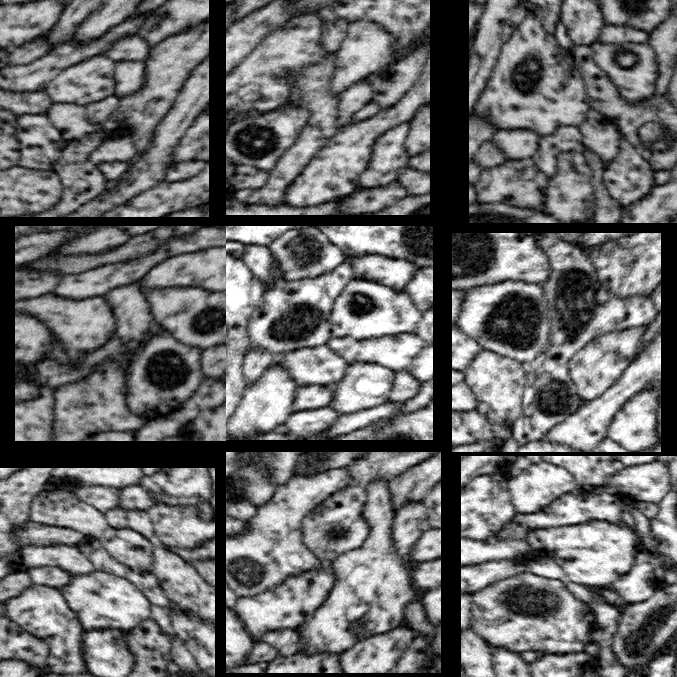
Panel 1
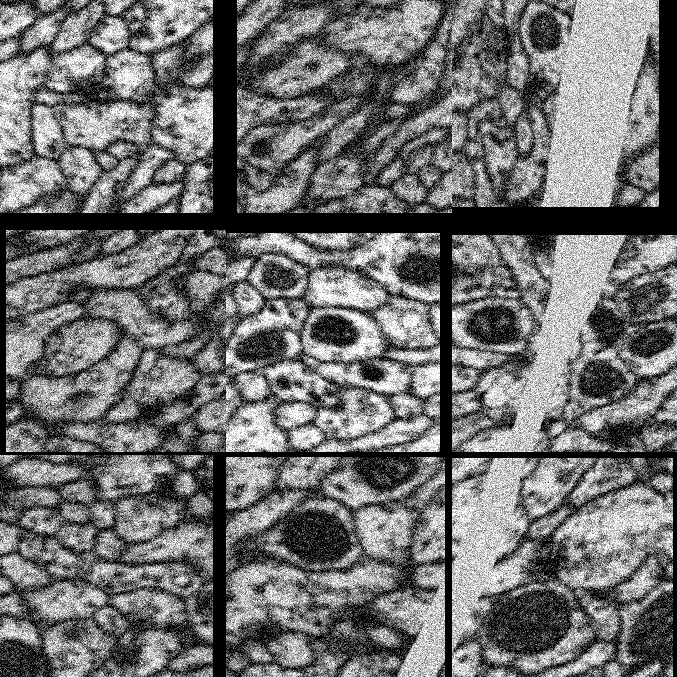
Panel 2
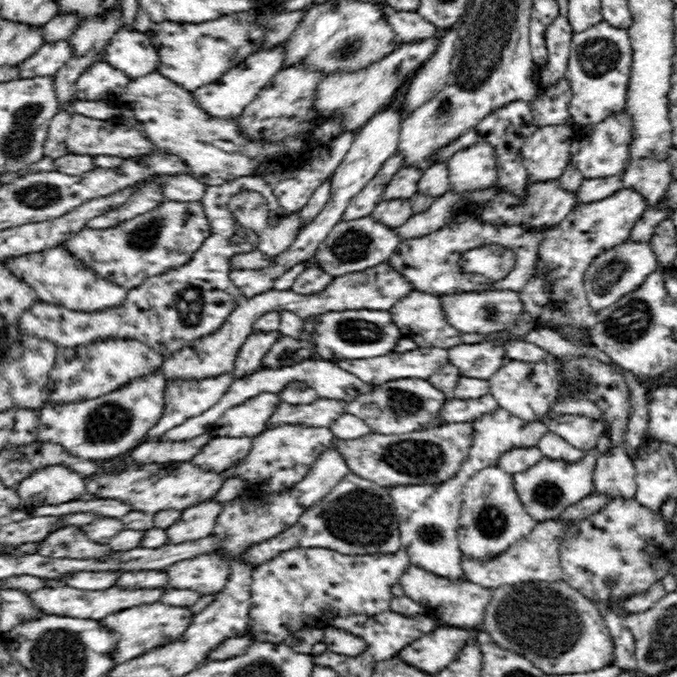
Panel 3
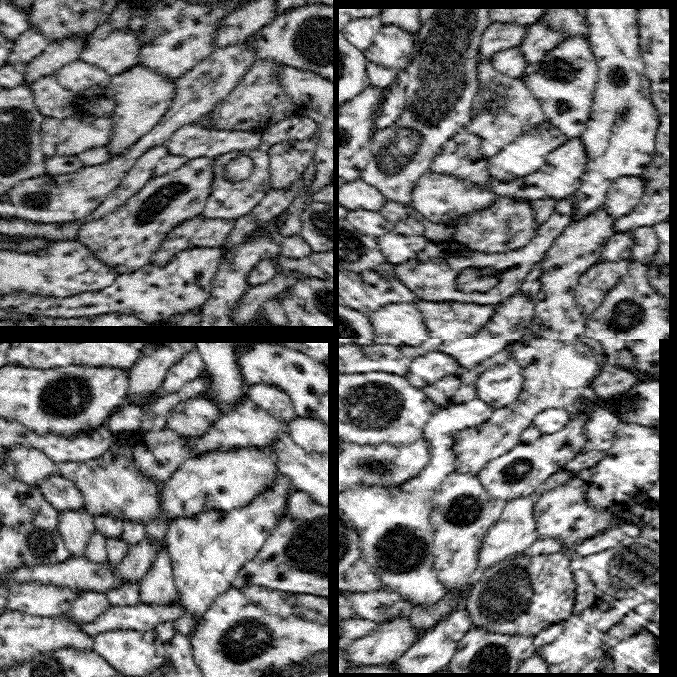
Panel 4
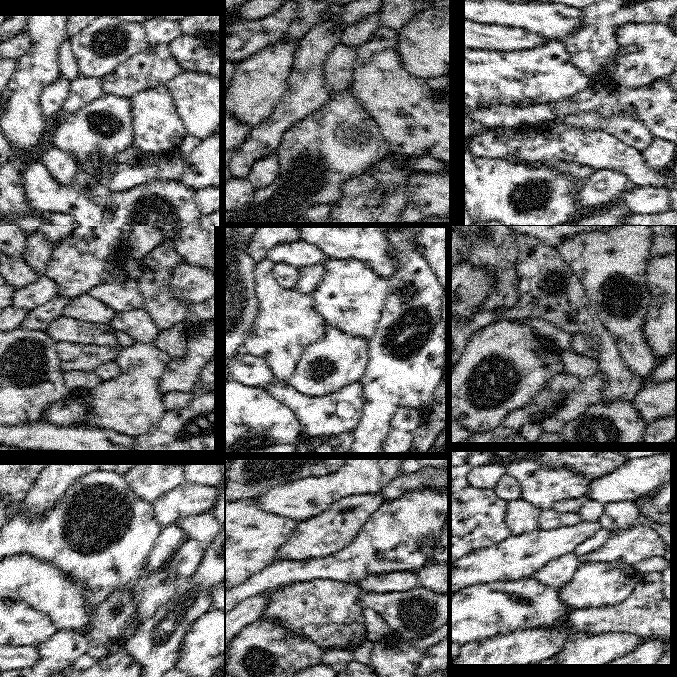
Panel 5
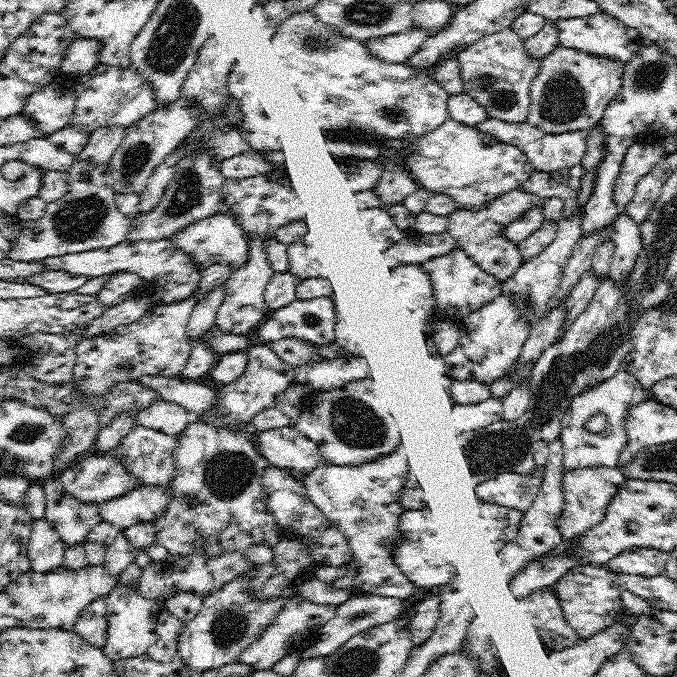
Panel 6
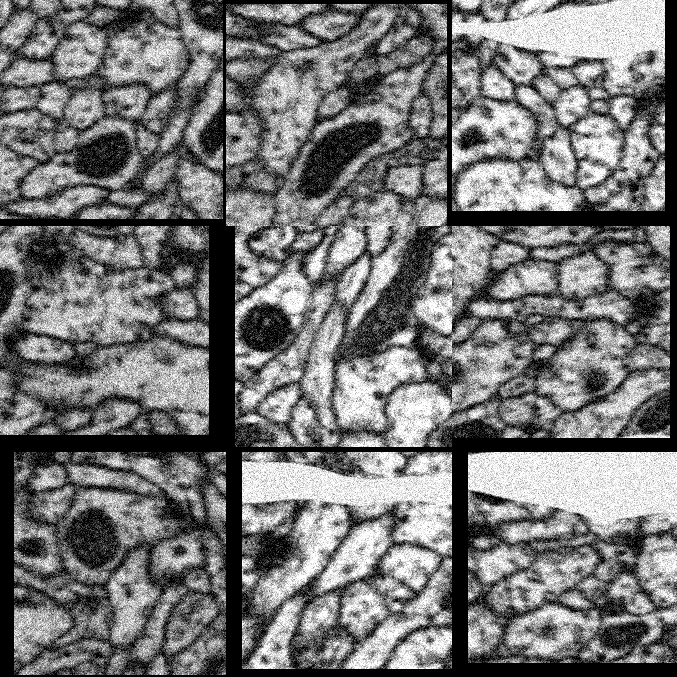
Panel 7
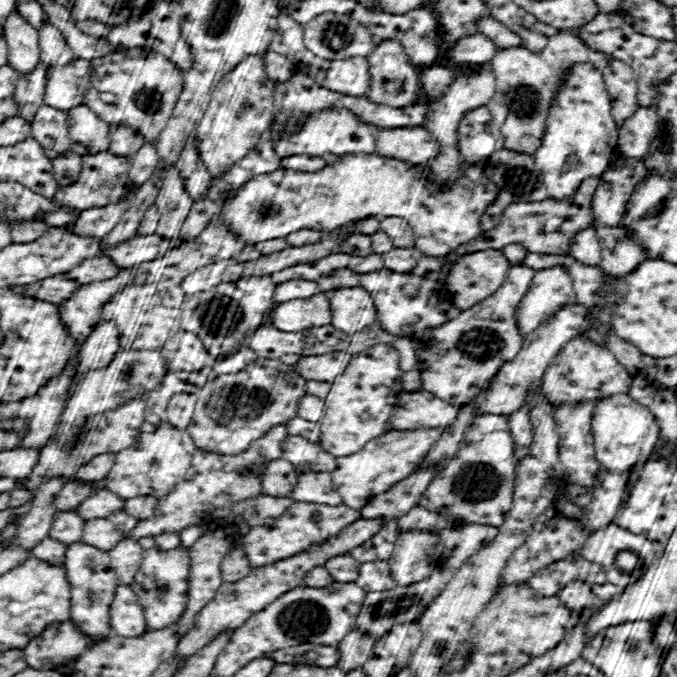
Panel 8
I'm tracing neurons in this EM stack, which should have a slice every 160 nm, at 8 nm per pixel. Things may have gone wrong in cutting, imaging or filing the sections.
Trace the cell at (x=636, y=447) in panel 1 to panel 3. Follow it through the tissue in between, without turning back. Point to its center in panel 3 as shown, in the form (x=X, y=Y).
(x=674, y=416)

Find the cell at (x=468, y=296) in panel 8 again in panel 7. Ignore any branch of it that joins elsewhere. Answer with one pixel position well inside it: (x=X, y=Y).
(x=275, y=244)

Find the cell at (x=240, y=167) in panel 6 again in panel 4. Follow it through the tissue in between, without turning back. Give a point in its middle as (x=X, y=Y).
(x=189, y=141)

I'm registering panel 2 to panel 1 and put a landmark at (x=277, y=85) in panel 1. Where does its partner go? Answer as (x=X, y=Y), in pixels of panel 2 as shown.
(x=293, y=87)

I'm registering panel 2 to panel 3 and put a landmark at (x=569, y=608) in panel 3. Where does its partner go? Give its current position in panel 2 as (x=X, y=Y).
(x=559, y=600)

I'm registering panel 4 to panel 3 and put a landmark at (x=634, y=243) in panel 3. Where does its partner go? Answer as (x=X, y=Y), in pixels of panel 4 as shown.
(x=623, y=248)

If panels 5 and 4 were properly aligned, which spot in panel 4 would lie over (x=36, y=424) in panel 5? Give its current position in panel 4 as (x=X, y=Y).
(x=17, y=212)

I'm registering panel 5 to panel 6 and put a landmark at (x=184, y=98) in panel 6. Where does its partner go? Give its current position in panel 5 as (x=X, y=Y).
(x=0, y=562)

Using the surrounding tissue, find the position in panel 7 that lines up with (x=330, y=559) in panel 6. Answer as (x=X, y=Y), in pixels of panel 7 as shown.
(x=594, y=575)

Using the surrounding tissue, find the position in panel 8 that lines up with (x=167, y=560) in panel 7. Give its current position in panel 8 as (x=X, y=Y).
(x=605, y=135)

